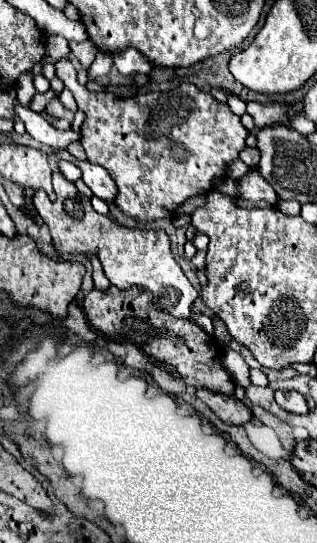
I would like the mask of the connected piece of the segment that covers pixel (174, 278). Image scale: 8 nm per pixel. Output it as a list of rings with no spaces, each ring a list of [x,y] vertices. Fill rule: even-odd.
[[[53,168],[53,188],[57,192],[55,202],[51,202],[47,194],[39,190],[39,194],[33,198],[33,204],[41,214],[43,222],[49,226],[57,254],[97,254],[97,258],[103,264],[105,276],[113,286],[119,286],[121,290],[127,290],[131,286],[145,288],[153,294],[155,306],[159,306],[159,310],[175,318],[191,316],[191,306],[197,298],[197,290],[191,286],[181,266],[175,262],[171,254],[169,236],[163,230],[127,228],[117,224],[109,216],[97,214],[91,206],[91,200],[81,198],[75,184],[69,182],[59,168]]]

